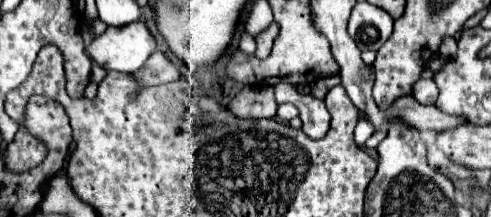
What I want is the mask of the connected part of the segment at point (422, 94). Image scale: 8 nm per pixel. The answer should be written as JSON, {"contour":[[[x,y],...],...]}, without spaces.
{"contour":[[[432,78],[428,80],[418,80],[414,86],[412,86],[412,96],[420,102],[420,104],[434,104],[436,102],[436,96],[438,96],[438,88],[434,84]]]}

